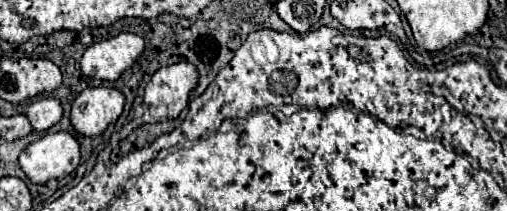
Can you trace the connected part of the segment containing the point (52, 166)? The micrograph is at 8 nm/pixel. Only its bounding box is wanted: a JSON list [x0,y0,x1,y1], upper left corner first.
[19,132,81,184]

